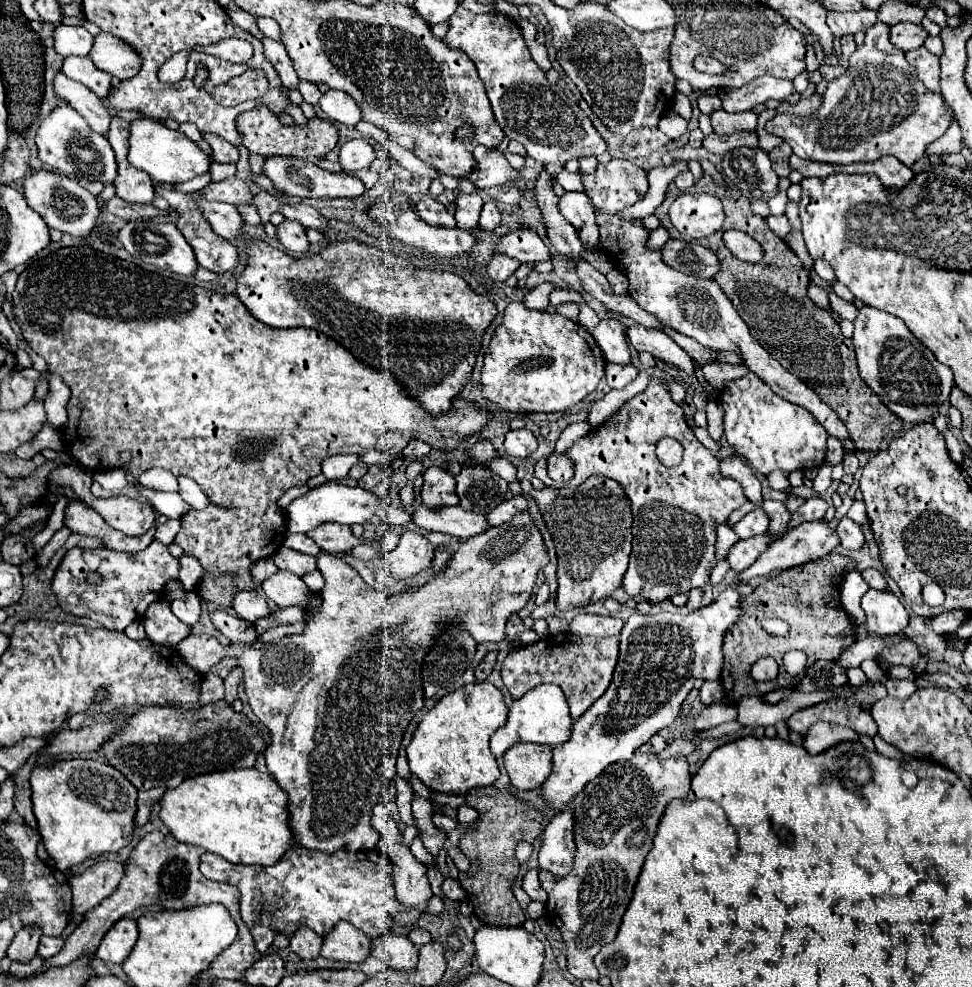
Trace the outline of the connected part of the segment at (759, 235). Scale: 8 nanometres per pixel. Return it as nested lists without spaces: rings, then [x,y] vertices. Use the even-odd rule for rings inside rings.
[[[735,187],[717,189],[717,193],[721,193],[725,223],[717,233],[701,241],[701,245],[715,251],[721,259],[721,271],[715,281],[725,291],[725,295],[733,299],[737,313],[749,325],[751,335],[761,343],[761,347],[787,371],[807,383],[819,395],[819,399],[827,403],[827,407],[831,407],[839,419],[843,419],[857,451],[879,451],[887,439],[901,435],[903,421],[881,403],[875,391],[863,383],[863,379],[859,379],[853,341],[843,337],[839,323],[831,317],[829,311],[819,309],[807,297],[807,271],[803,269],[797,255],[787,247],[787,243],[769,229],[765,219],[751,213],[749,199]],[[729,229],[745,231],[747,235],[755,237],[755,241],[759,241],[759,245],[765,249],[761,263],[739,261],[727,251],[721,235]]]

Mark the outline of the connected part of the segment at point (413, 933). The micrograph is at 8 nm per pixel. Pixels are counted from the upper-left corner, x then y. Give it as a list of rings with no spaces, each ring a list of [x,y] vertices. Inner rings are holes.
[[[411,927],[411,931],[409,931],[407,937],[409,937],[409,941],[415,943],[417,947],[431,943],[431,933],[429,933],[427,929],[421,929],[421,927]]]

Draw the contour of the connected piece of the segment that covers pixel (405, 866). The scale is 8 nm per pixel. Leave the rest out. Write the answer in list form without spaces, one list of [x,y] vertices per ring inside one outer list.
[[[379,801],[379,803],[375,805],[375,809],[373,809],[373,827],[379,831],[379,835],[381,835],[381,843],[379,843],[379,845],[381,845],[381,849],[385,851],[385,855],[389,857],[389,863],[391,863],[391,867],[393,867],[397,899],[399,899],[403,905],[409,907],[405,913],[401,913],[401,915],[395,917],[395,925],[413,925],[413,923],[421,917],[423,907],[427,905],[427,899],[433,895],[433,893],[431,893],[431,887],[429,887],[429,881],[427,881],[427,869],[411,855],[409,847],[405,847],[405,845],[401,843],[401,831],[399,831],[399,827],[397,827],[397,821],[395,821],[395,817],[391,815],[387,803],[383,803],[383,801]]]

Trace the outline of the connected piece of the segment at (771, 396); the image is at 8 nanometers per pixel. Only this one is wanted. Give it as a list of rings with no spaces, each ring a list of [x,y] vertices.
[[[749,373],[743,379],[731,381],[725,395],[721,393],[719,403],[725,409],[725,437],[729,445],[739,457],[747,459],[755,471],[763,475],[775,469],[801,471],[819,467],[825,461],[827,431],[823,431],[823,425],[803,407],[775,395],[759,375]]]

